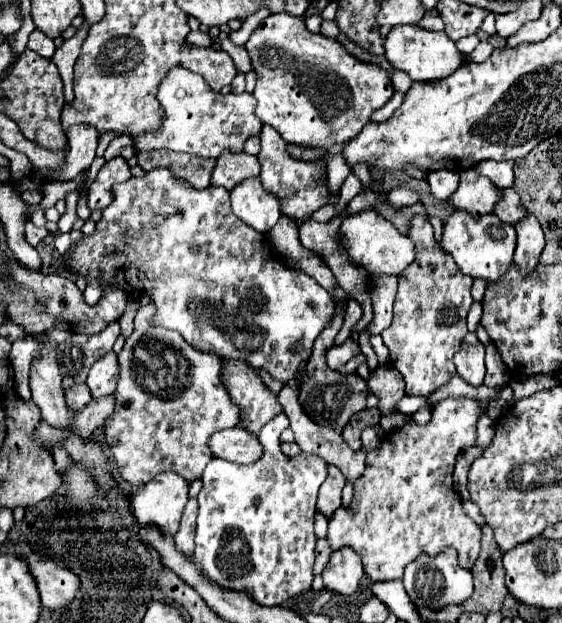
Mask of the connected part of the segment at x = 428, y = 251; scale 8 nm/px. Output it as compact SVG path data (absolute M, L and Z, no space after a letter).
M415 217L411 225L409 237L415 243L415 261L399 275L399 291L393 307L393 323L381 333L385 347L393 359L393 367L401 371L407 383L407 395L429 395L455 375L453 355L461 349L461 341L467 335L467 313L473 303L471 299L471 285L473 279L461 273L461 269L439 249L439 243L433 239L433 229L427 217Z

